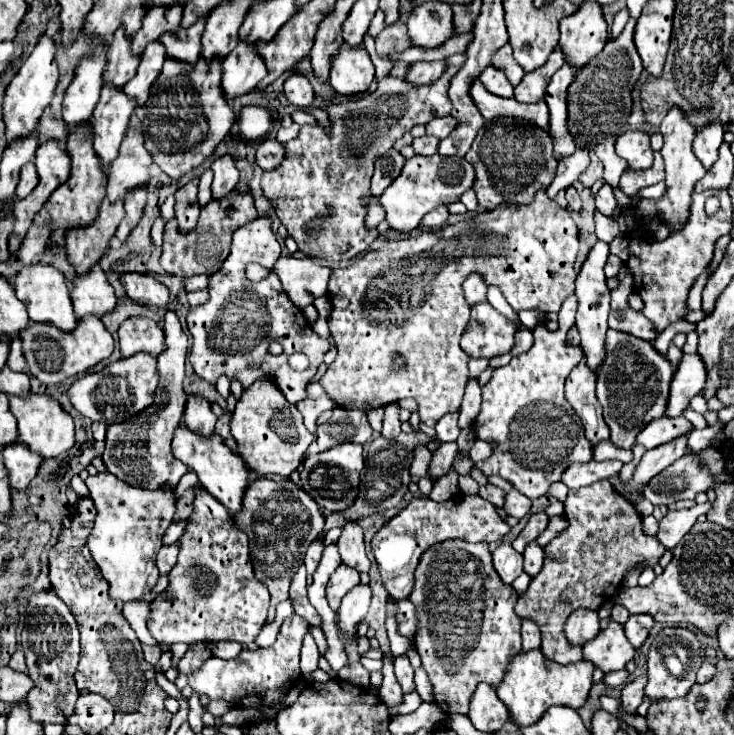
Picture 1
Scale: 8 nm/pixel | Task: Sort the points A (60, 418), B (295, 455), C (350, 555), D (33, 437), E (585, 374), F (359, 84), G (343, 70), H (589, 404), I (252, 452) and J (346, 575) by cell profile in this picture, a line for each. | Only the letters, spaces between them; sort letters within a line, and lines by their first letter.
A D
B I
C
E H
F G
J

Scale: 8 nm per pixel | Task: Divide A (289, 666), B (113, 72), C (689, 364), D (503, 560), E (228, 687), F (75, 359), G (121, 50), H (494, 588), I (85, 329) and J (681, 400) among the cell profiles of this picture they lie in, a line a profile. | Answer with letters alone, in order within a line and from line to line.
A E
B G
C J
D
F I
H

